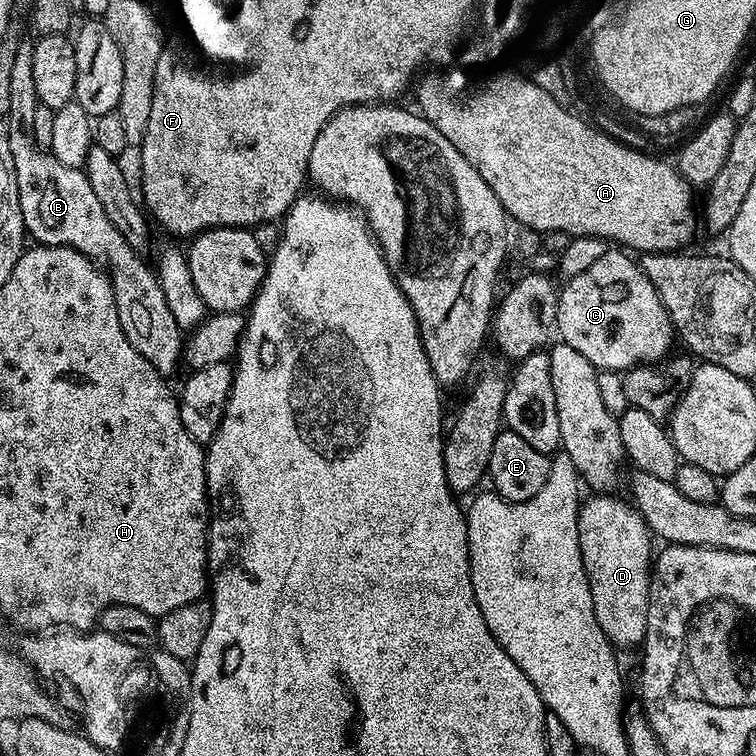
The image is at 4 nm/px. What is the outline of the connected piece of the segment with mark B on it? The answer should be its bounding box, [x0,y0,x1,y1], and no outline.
[8,42,182,378]

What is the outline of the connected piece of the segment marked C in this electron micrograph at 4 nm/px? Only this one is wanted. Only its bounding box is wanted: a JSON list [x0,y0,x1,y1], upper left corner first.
[556,250,677,373]

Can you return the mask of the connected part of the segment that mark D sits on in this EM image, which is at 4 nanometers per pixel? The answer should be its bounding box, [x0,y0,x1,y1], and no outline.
[579,494,654,647]

